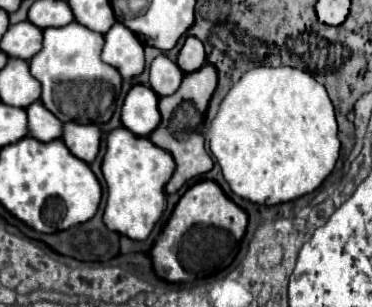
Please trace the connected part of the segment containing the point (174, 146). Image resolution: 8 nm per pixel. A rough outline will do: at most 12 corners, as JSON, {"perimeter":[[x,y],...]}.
{"perimeter":[[215,65],[187,73],[159,99],[149,137],[177,163],[165,187],[177,193],[213,167],[201,133],[217,87]]}

